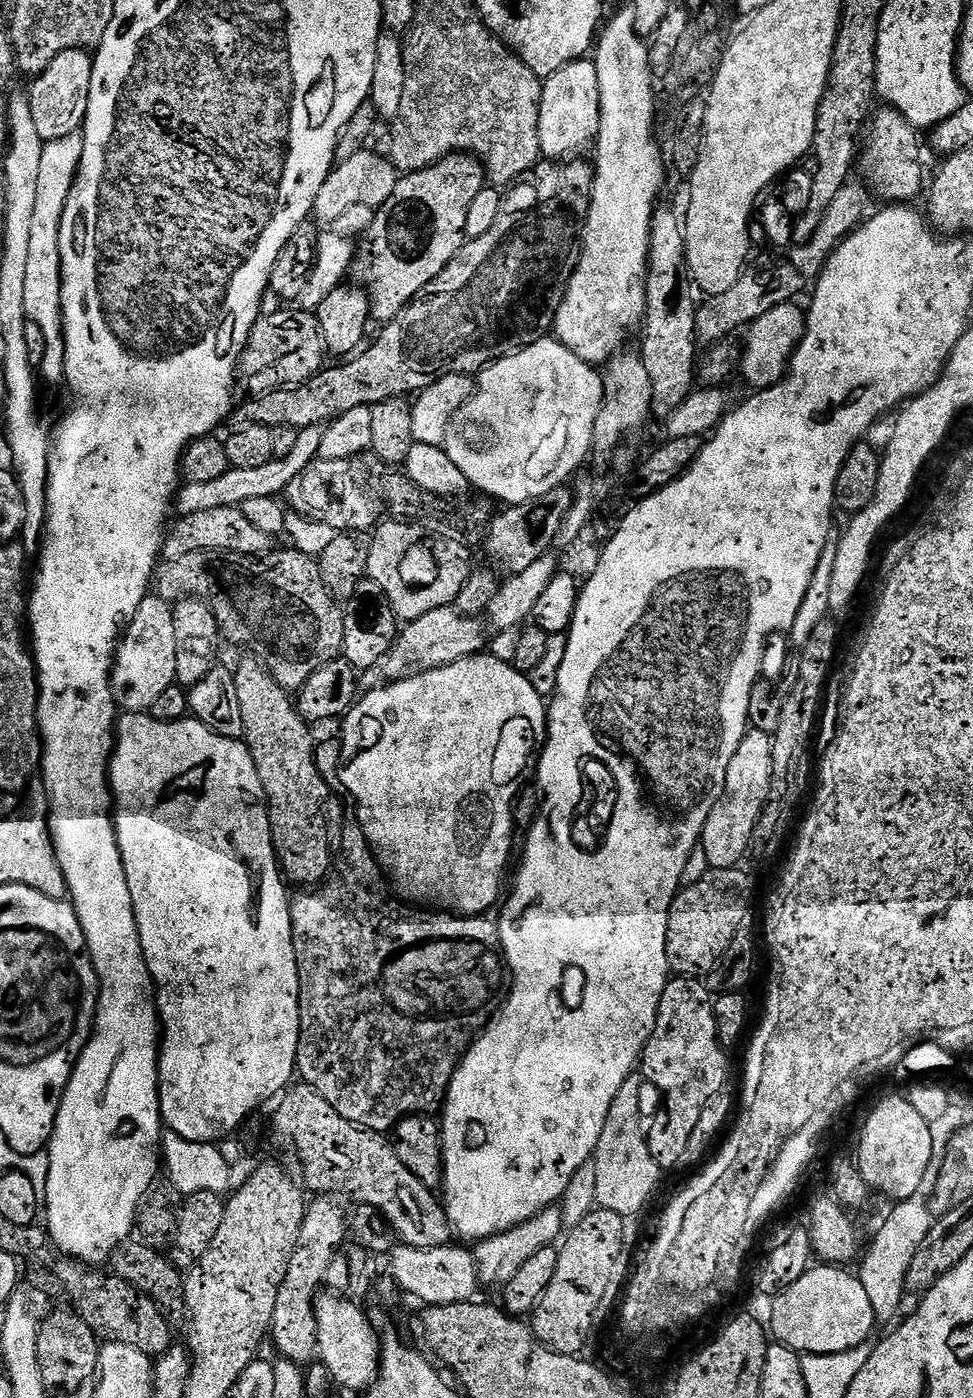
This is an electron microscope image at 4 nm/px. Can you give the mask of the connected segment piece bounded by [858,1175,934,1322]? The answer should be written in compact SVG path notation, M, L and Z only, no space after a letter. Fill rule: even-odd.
M931 1175L922 1178L922 1186L910 1198L902 1201L904 1208L909 1208L909 1212L903 1212L903 1207L896 1206L892 1213L884 1220L884 1225L876 1232L876 1237L872 1240L872 1245L863 1253L859 1261L860 1269L858 1275L862 1286L866 1286L866 1295L870 1298L870 1306L874 1306L874 1314L877 1321L895 1321L896 1315L900 1312L900 1303L906 1297L906 1272L910 1270L910 1262L914 1262L914 1254L918 1254L918 1246L930 1234L934 1223L934 1217L928 1199L934 1190L934 1179ZM920 1216L920 1220L919 1220ZM920 1224L920 1228L919 1228ZM864 1260L864 1261L863 1261Z

